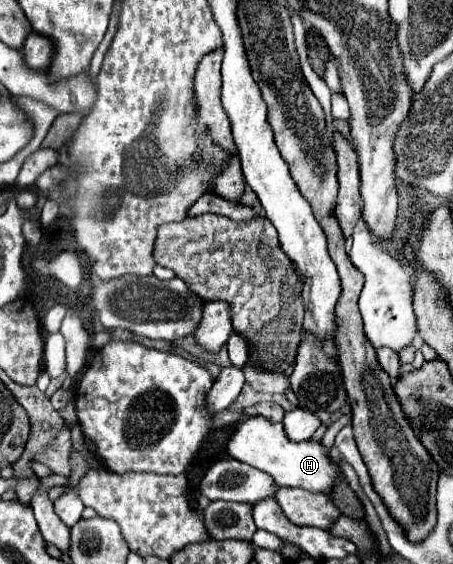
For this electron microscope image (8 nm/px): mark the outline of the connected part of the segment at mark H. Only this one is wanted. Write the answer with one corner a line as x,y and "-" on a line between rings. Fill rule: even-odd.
251,417
247,421
241,421
227,443
227,453
233,459
239,459
247,465
253,465
273,477
273,481
279,487
301,487
311,493
325,493
331,495
335,487
339,487
339,479
343,477
343,471
339,465
331,459
327,449
321,441
303,441
295,443
287,439
287,433
283,431
283,423
271,423
265,417

